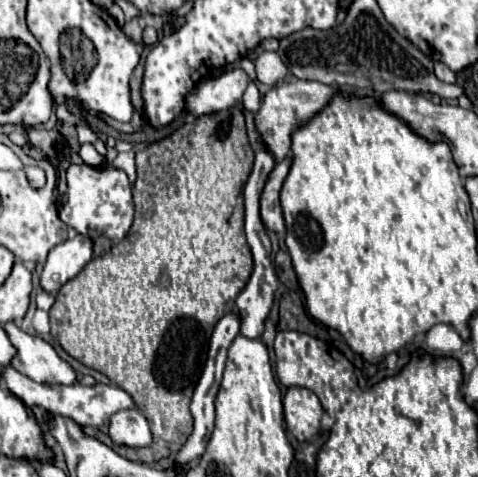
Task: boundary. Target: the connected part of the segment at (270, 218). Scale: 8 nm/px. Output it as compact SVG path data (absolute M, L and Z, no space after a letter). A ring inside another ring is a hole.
M286 157L280 163L274 165L272 173L266 179L262 197L260 197L260 217L266 229L274 231L274 233L284 233L284 217L282 217L282 209L280 209L280 189L284 179L288 177L292 159Z

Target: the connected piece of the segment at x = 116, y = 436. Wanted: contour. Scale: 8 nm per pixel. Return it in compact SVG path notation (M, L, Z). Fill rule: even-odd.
M134 409L118 411L110 417L110 437L114 443L128 447L146 447L152 443L148 419Z

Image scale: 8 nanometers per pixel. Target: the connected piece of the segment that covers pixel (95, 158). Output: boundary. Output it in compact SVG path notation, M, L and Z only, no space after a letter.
M82 143L82 147L80 147L80 157L82 157L88 165L92 165L92 167L106 163L106 161L104 161L106 157L104 157L104 155L100 155L100 153L94 149L94 145L92 145L92 143Z

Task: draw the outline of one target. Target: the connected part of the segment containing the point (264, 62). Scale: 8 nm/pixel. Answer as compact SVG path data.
M264 51L254 63L256 63L258 81L262 81L266 85L280 83L286 77L286 73L288 73L286 65L282 65L282 59L274 51Z

